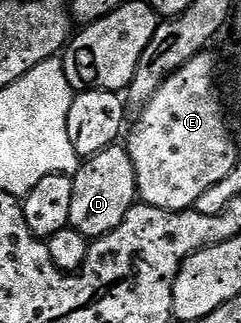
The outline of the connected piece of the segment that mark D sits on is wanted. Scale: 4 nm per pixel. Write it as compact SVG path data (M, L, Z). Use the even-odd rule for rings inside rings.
M121 144L110 145L95 157L87 157L73 174L74 190L72 191L72 215L70 225L88 239L103 237L111 233L128 215L138 197L138 184L134 174L134 164L129 152L121 149Z

